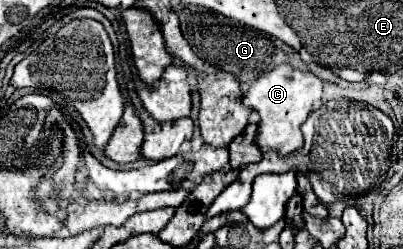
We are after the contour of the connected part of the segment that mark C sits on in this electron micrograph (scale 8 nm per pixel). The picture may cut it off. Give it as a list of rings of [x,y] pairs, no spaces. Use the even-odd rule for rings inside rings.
[[[280,64],[270,72],[264,72],[256,82],[244,90],[244,104],[252,106],[260,116],[260,128],[256,144],[262,150],[278,150],[280,156],[288,156],[304,146],[300,126],[306,122],[314,102],[322,98],[322,80],[312,74],[298,70],[290,64]]]

